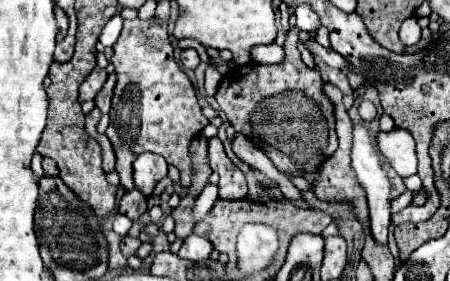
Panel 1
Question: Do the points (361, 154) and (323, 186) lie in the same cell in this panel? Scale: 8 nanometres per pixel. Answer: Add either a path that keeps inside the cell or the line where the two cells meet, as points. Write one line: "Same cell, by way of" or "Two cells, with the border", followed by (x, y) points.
Two cells, with the border (353, 121), (352, 167), (358, 181), (363, 185), (363, 190), (366, 192), (369, 207), (369, 230)

